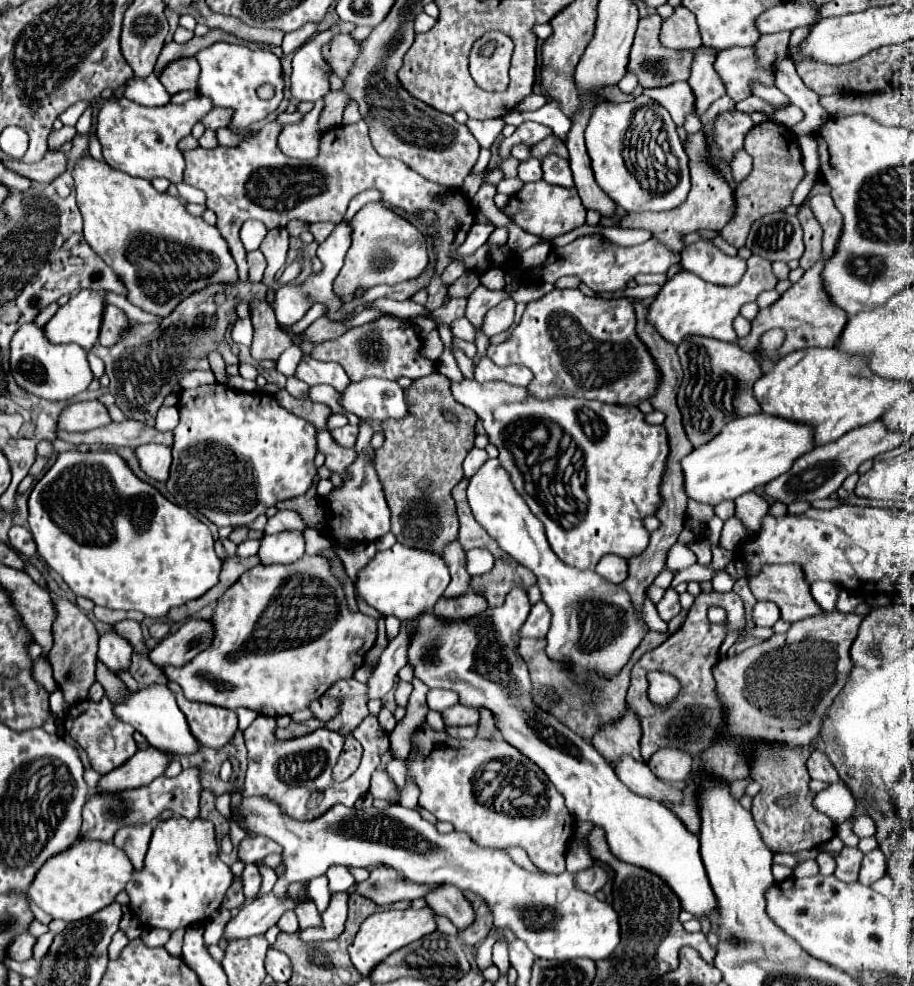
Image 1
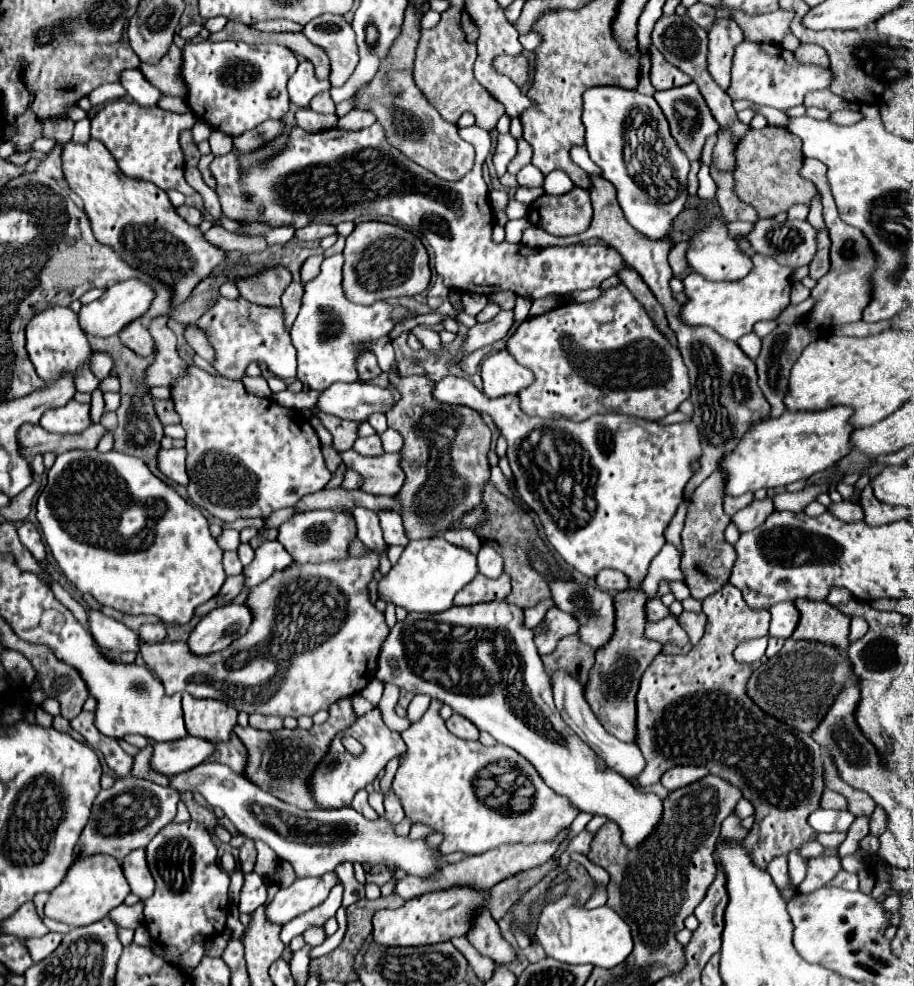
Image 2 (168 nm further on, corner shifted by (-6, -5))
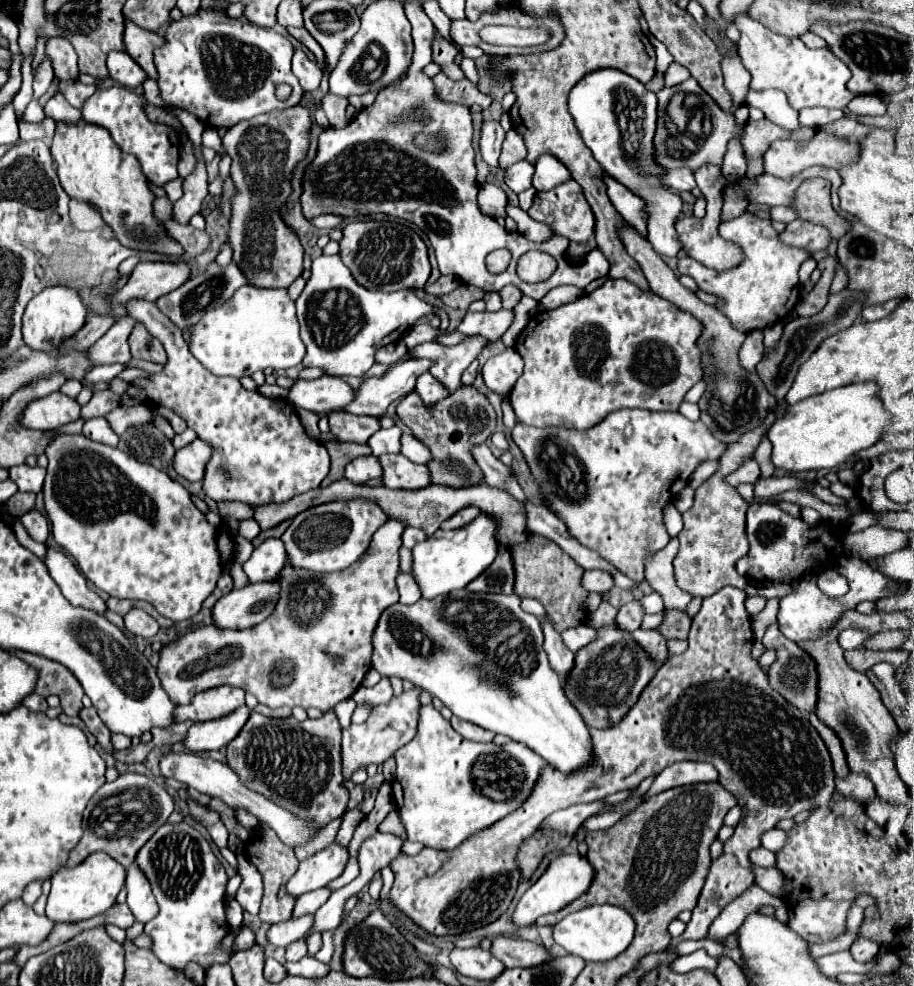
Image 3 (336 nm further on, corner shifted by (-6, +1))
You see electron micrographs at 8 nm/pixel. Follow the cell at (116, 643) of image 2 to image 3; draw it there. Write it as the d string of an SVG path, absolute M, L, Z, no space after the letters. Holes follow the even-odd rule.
M48 547L46 557L44 557L44 565L46 565L50 577L60 587L62 595L72 605L92 609L96 613L106 611L106 603L94 591L90 591L86 587L86 577L76 569L76 565L70 561L68 555L64 555L62 551L58 551L54 547Z

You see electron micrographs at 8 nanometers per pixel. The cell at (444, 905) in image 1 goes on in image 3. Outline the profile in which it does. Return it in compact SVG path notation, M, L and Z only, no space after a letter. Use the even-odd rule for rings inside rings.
M496 937L490 947L492 957L504 963L504 967L530 967L530 965L542 965L552 957L546 947L524 941L524 939L510 939L510 937Z

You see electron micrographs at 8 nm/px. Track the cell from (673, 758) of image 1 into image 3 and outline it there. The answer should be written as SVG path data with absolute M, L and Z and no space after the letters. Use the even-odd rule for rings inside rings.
M680 761L676 765L666 767L662 773L656 775L650 791L645 794L644 801L662 793L666 789L672 787L680 787L680 785L696 785L696 783L714 783L718 781L718 773L716 769L712 769L710 763L698 763L698 761Z

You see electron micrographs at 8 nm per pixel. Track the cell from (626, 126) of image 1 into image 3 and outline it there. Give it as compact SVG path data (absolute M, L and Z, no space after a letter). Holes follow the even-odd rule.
M596 69L584 75L568 95L568 109L574 123L602 169L626 185L630 191L646 201L648 209L648 241L662 257L678 257L682 251L678 233L674 229L676 217L682 213L682 199L678 193L666 189L658 177L666 171L654 163L654 131L656 131L658 99L638 79L618 69Z

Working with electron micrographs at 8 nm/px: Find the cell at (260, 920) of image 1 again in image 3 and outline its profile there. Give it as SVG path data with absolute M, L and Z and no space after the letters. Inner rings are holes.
M332 841L322 851L304 859L298 871L288 881L286 889L292 897L298 897L306 891L314 891L326 887L332 879L340 877L348 863L348 847Z

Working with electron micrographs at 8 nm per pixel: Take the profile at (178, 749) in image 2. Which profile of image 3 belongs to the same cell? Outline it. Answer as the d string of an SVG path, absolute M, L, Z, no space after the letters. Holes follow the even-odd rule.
M244 705L234 713L230 713L228 717L220 717L216 721L206 721L206 723L194 723L188 731L188 737L184 739L184 745L194 753L208 753L220 749L240 733L250 713L252 711Z

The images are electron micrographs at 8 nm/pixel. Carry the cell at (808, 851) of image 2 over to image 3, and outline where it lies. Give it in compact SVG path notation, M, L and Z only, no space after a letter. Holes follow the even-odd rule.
M770 829L768 833L762 835L762 847L770 849L770 851L778 851L780 845L786 843L786 831L780 831L780 829Z

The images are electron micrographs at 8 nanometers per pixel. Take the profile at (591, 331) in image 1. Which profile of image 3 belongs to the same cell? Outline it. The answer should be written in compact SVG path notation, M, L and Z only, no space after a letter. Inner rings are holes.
M608 279L602 287L594 289L588 295L578 297L572 303L566 303L558 309L552 311L542 311L538 315L534 315L530 319L530 323L526 325L526 329L520 333L518 341L516 341L516 351L522 355L524 359L524 373L518 379L518 383L514 385L512 393L510 393L510 401L512 407L518 415L520 423L532 425L532 427L564 427L564 429L590 429L592 425L598 425L608 413L618 411L618 409L648 409L648 411L678 411L680 403L684 401L684 395L690 391L692 385L696 385L702 377L704 377L704 369L702 369L702 353L696 345L700 333L702 333L704 325L700 325L700 321L696 317L692 317L690 313L684 313L680 309L676 309L676 305L672 305L670 301L662 299L660 295L652 293L652 291L642 291L640 287L636 287L634 283L630 283L628 279Z

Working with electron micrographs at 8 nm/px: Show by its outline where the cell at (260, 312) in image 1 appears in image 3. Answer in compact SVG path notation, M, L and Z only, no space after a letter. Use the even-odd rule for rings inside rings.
M294 105L284 111L272 111L230 127L222 143L232 157L230 177L236 193L230 199L230 245L234 249L232 261L244 269L252 285L258 287L290 287L302 273L304 249L298 235L284 223L280 207L292 193L292 175L296 165L306 159L310 147L312 115L306 105Z

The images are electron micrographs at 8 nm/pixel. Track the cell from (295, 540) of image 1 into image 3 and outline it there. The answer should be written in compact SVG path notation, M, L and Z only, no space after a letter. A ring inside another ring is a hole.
M266 539L252 551L252 557L244 563L244 573L248 575L250 583L274 579L284 567L284 561L284 543L280 539Z

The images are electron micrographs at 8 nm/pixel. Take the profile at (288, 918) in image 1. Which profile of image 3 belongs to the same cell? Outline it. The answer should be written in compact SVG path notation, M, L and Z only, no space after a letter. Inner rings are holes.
M300 939L286 949L286 961L300 961L306 955L306 945L300 943Z

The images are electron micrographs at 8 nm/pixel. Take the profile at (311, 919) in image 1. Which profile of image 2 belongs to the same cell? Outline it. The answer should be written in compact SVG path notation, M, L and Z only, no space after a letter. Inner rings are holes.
M310 927L310 931L304 933L304 941L306 941L308 945L312 945L312 947L324 943L324 939L326 939L326 933L324 933L322 927Z

